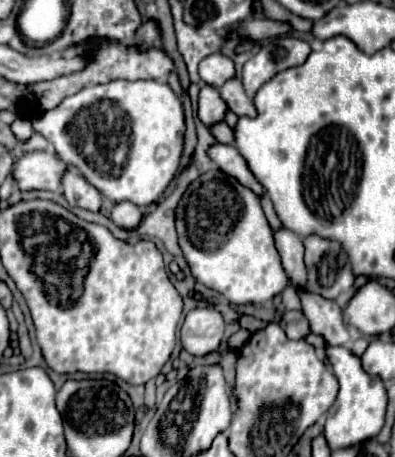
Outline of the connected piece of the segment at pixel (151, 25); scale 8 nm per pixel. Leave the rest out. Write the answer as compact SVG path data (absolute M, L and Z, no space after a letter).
M146 20L140 28L138 28L138 34L142 34L142 38L136 38L136 46L140 50L148 50L148 48L154 48L158 46L158 38L160 38L160 32L158 32L158 26L156 22L152 20Z

